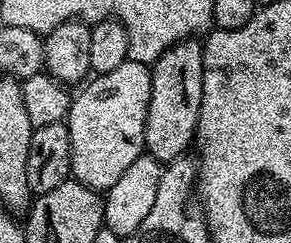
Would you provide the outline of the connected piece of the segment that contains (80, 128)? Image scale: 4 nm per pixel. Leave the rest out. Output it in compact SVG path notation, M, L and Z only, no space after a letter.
M127 58L116 70L108 70L103 76L95 75L82 90L70 102L70 175L89 188L108 190L116 186L136 158L144 155L144 130L152 94L150 68Z

